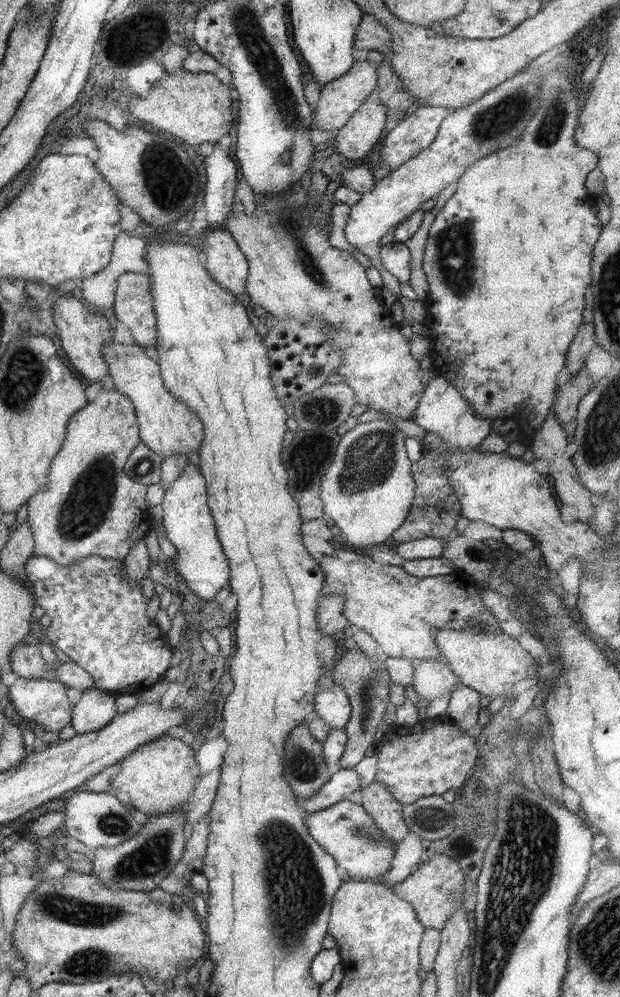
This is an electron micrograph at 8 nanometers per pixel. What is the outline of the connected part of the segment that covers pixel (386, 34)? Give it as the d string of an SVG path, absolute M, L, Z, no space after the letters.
M363 14L356 31L356 50L383 50L387 52L392 43L392 34L374 16Z

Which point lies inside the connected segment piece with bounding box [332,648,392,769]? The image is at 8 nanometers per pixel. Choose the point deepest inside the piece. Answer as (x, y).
(367, 687)

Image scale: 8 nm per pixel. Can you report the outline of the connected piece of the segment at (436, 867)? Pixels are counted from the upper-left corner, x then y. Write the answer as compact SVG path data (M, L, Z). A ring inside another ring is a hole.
M444 854L434 855L425 863L417 865L407 879L394 883L391 887L398 898L402 898L414 907L418 921L425 930L432 928L442 931L444 922L456 911L460 903L458 898L464 892L464 874L452 858Z

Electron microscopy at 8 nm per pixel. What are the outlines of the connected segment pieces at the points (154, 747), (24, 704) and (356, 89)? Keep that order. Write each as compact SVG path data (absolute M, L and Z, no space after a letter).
M170 736L144 743L121 761L119 769L119 774L111 779L110 786L128 793L136 809L152 816L176 809L185 812L184 805L189 802L201 777L190 743Z
M18 677L9 690L18 714L42 724L46 731L60 731L71 723L73 709L66 694L68 688L58 680Z
M355 61L352 69L346 71L346 74L336 78L326 85L322 86L320 91L320 98L316 106L316 127L317 132L323 130L340 130L348 121L350 117L362 105L362 102L368 99L370 94L375 94L377 90L378 70L377 64L365 61Z

